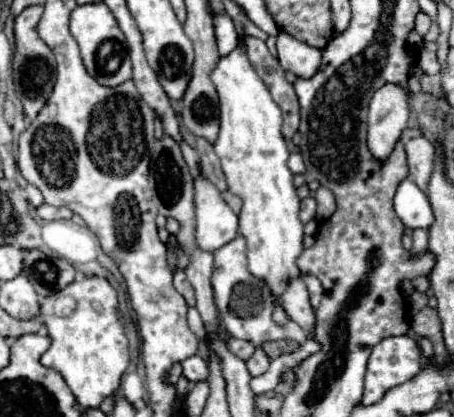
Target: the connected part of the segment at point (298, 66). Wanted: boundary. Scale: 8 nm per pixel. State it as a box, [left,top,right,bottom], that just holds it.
[276,33,324,79]

